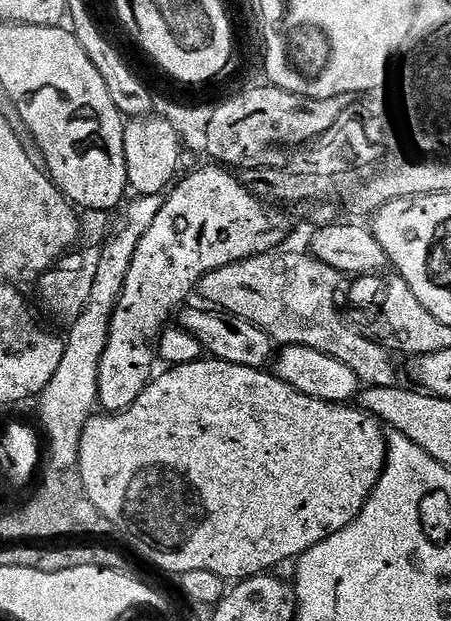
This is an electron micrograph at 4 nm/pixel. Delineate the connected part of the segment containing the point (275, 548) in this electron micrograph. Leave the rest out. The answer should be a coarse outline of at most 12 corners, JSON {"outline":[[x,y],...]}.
{"outline":[[213,357],[90,416],[152,566],[265,575],[347,527],[387,432]]}

